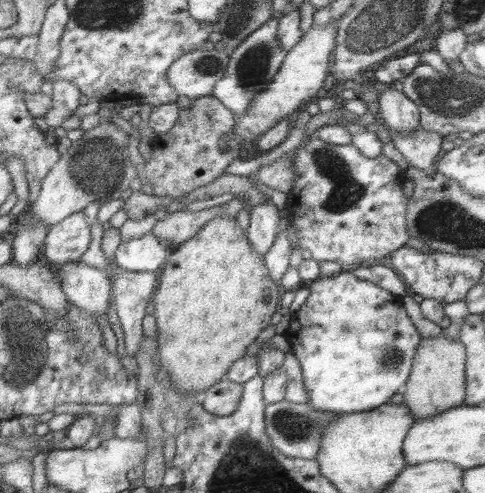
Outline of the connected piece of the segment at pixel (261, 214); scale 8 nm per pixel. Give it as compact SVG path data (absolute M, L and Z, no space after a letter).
M269 201L267 204L253 206L249 216L250 225L246 233L248 241L259 256L265 257L279 234L279 210Z

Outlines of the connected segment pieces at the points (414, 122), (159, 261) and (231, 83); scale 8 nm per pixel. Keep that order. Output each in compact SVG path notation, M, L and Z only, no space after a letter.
M395 87L387 88L379 94L379 106L380 116L390 128L394 128L394 132L410 134L420 129L418 106Z
M146 232L141 238L121 243L116 250L115 259L119 267L134 272L158 272L167 262L169 249L162 245L154 232Z
M272 17L252 34L248 35L240 43L240 46L230 54L229 64L224 76L214 85L212 95L216 96L236 117L242 116L248 110L254 96L264 92L266 86L272 82L276 72L280 70L287 53L282 50L280 42L276 38L278 23L280 23L280 20Z

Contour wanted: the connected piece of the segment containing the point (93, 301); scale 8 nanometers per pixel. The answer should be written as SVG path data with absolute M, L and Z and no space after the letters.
M80 261L57 265L56 268L73 304L94 318L107 313L112 284L105 270Z

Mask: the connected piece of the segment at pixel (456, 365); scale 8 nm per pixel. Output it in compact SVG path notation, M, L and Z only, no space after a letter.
M442 333L435 337L422 338L403 389L404 403L416 419L432 418L450 408L465 404L466 362L466 348L460 340L454 340Z

